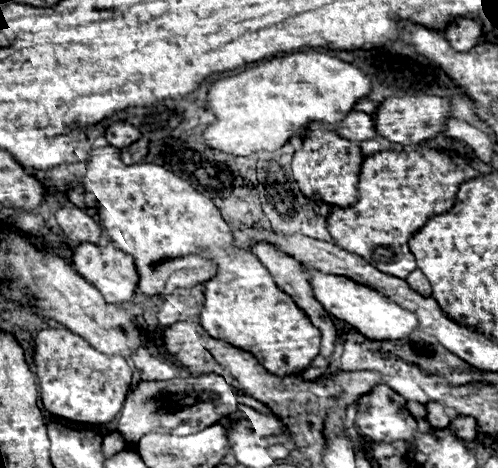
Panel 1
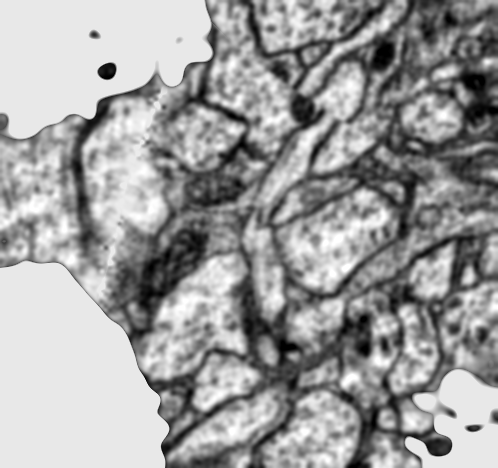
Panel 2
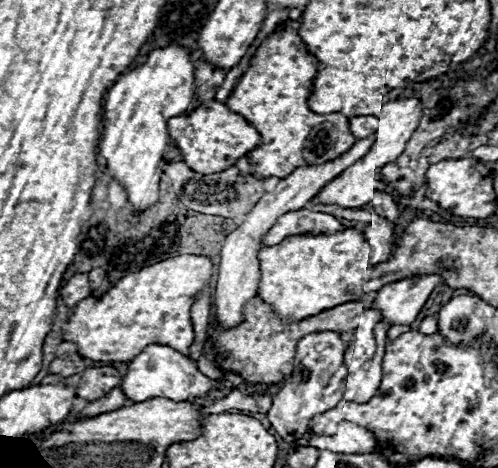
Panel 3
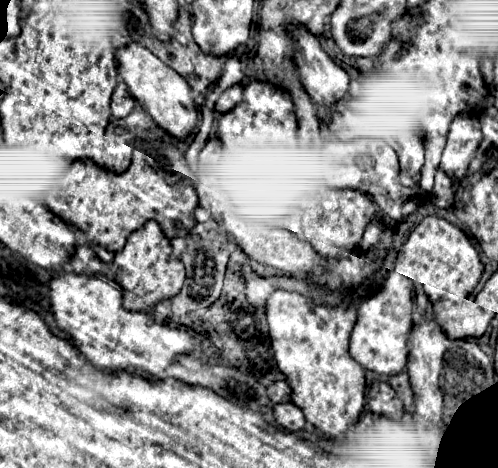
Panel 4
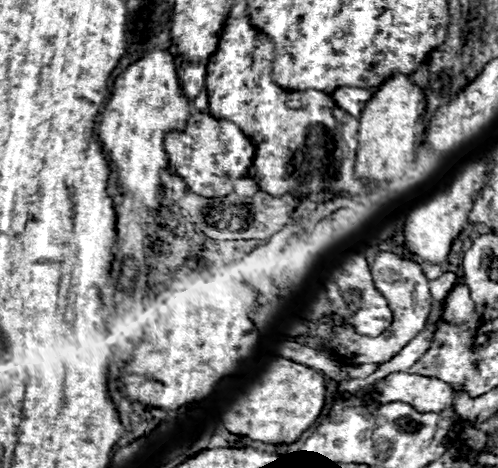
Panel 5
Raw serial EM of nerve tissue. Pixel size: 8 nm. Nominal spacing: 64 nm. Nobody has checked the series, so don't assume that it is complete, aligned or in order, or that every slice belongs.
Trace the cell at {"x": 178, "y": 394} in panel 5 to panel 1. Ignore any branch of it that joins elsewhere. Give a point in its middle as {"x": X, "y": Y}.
{"x": 157, "y": 217}

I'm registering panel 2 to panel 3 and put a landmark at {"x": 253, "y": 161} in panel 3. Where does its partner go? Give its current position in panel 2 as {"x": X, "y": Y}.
{"x": 244, "y": 148}

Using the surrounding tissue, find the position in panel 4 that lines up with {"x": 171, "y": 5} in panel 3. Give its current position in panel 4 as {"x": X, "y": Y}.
{"x": 13, "y": 295}

